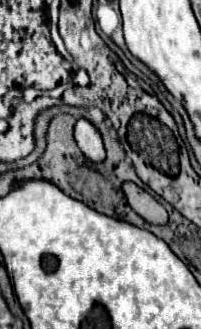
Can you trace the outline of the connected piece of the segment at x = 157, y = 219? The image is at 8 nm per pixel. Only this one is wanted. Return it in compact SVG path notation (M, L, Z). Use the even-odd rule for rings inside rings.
M125 183L123 185L123 193L131 205L131 209L141 215L147 223L153 225L167 225L169 215L165 211L165 207L147 191L141 191L135 183Z

